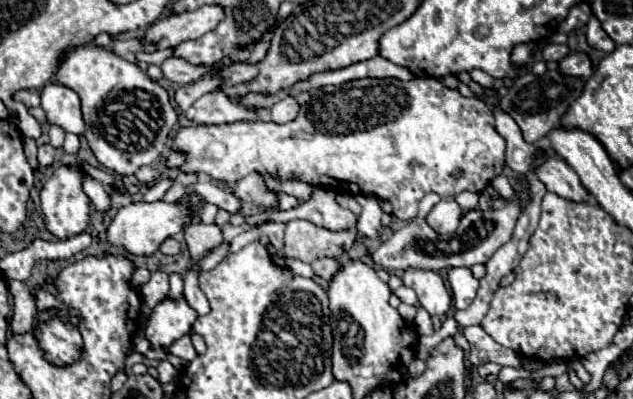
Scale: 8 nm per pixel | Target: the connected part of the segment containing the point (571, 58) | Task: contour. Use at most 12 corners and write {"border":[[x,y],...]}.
{"border":[[571,52],[559,62],[559,72],[575,78],[593,74],[583,52]]}

